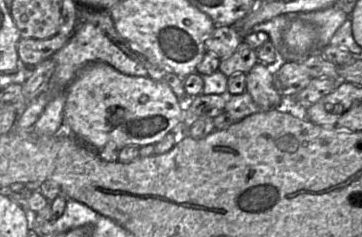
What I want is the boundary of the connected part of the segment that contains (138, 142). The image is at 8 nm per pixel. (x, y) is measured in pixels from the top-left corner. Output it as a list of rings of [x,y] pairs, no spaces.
[[[104,62],[85,65],[66,89],[64,126],[98,149],[114,144],[118,149],[129,146],[155,145],[183,123],[184,103],[171,88],[150,77],[120,73]]]

